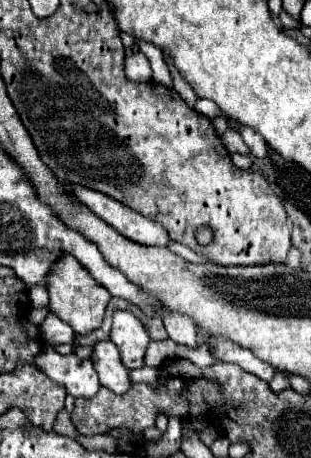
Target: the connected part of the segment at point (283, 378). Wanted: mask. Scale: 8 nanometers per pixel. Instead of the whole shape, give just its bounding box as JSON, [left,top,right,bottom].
[269,371,289,392]

